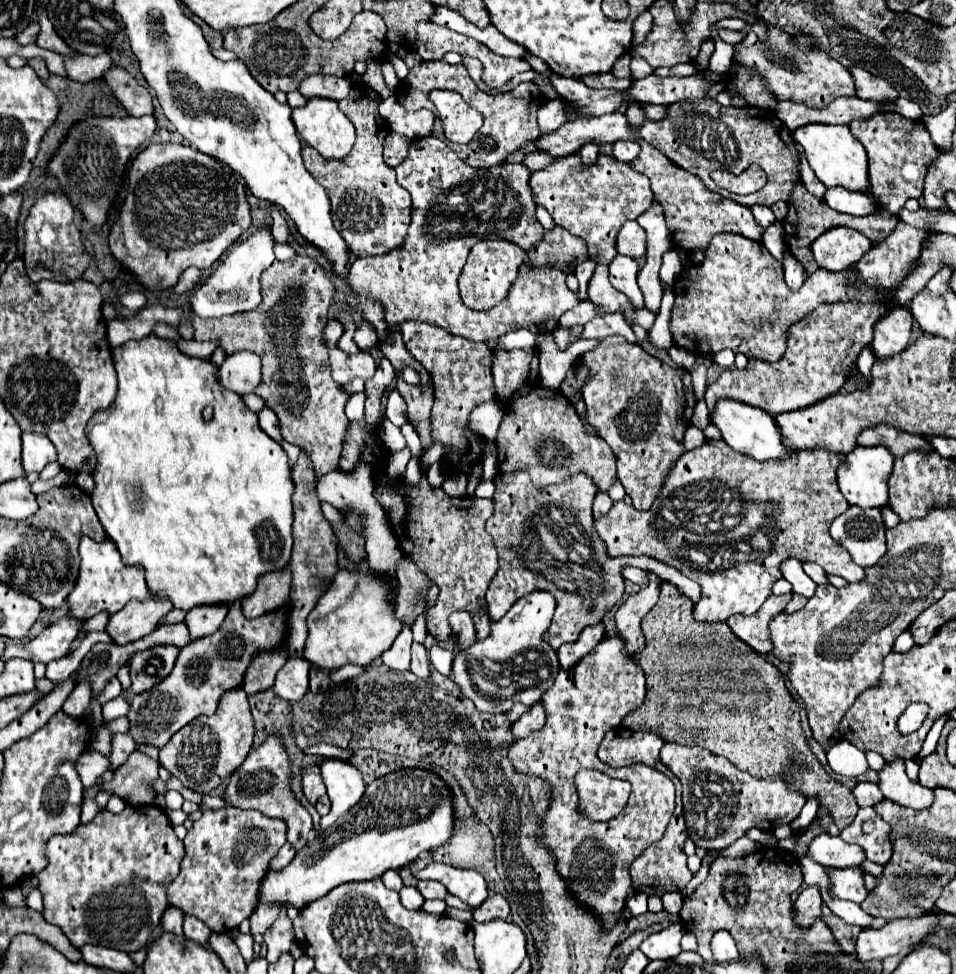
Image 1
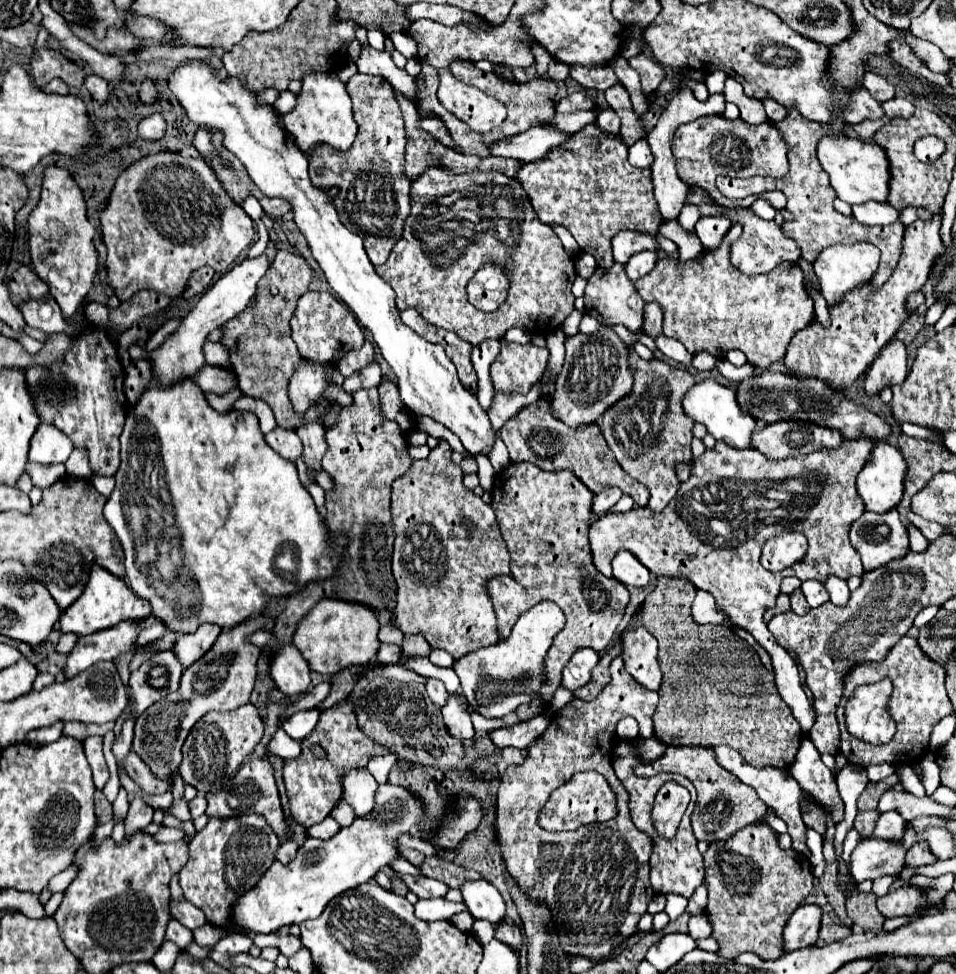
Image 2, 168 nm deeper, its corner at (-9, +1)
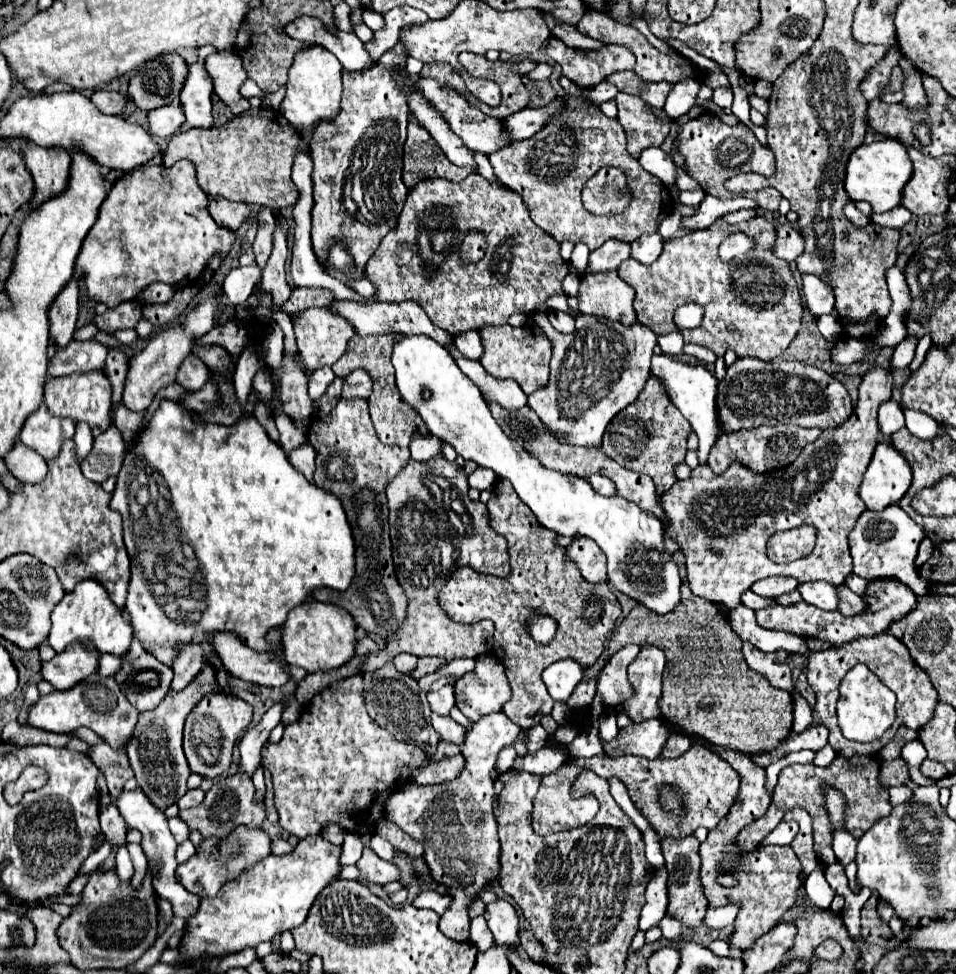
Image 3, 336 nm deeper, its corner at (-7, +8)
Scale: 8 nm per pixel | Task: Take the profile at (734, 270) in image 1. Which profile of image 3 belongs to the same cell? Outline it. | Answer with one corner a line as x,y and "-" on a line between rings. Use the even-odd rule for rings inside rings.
755,216
741,224
727,224
717,220
707,230
693,230
681,238
665,242
663,254
651,266
629,258
619,266
619,278
635,290
637,322
651,328
657,336
679,332
673,322
673,312
687,302
697,302
705,308
703,324
695,330
681,330
687,344
701,344
717,356
733,350
739,358
751,356
759,360
773,360
795,338
801,328
801,292
793,274
787,274
787,262
773,256
775,224
-
735,232
743,232
755,240
753,252
745,258
723,262
719,258
719,244

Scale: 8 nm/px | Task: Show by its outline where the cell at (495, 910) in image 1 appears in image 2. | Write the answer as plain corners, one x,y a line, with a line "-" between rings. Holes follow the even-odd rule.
503,921
503,923
497,923
495,925
495,937
501,939
503,943
509,943
517,951
521,949
521,943
523,943
521,929
517,925
511,925
509,921

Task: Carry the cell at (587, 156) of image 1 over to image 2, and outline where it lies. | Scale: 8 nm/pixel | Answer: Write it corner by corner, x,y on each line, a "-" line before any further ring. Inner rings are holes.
601,111
599,117
597,117
597,125
607,135
617,135
619,133
619,119
617,119
615,111

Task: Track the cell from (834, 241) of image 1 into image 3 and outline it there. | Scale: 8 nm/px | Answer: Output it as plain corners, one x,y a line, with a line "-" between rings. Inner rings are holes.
803,276
803,298
809,314
815,318
833,312
835,296
831,296
831,288
827,288
819,276

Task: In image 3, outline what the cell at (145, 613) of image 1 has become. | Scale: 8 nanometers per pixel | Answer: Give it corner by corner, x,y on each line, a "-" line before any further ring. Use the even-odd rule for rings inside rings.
67,648
67,652
57,654
49,662
43,662
41,678
47,680
55,690
69,690
93,674
97,664
99,656
83,652
83,648

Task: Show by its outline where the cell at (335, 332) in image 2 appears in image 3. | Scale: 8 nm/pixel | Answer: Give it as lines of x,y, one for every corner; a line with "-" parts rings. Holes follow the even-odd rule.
331,306
325,308
307,308
299,312
299,320
293,320
295,326
295,338
297,338
297,348
303,360
305,370
311,374
321,366
333,366
345,352
347,342
351,336
355,336
355,330
347,326
347,320
341,320
331,312

